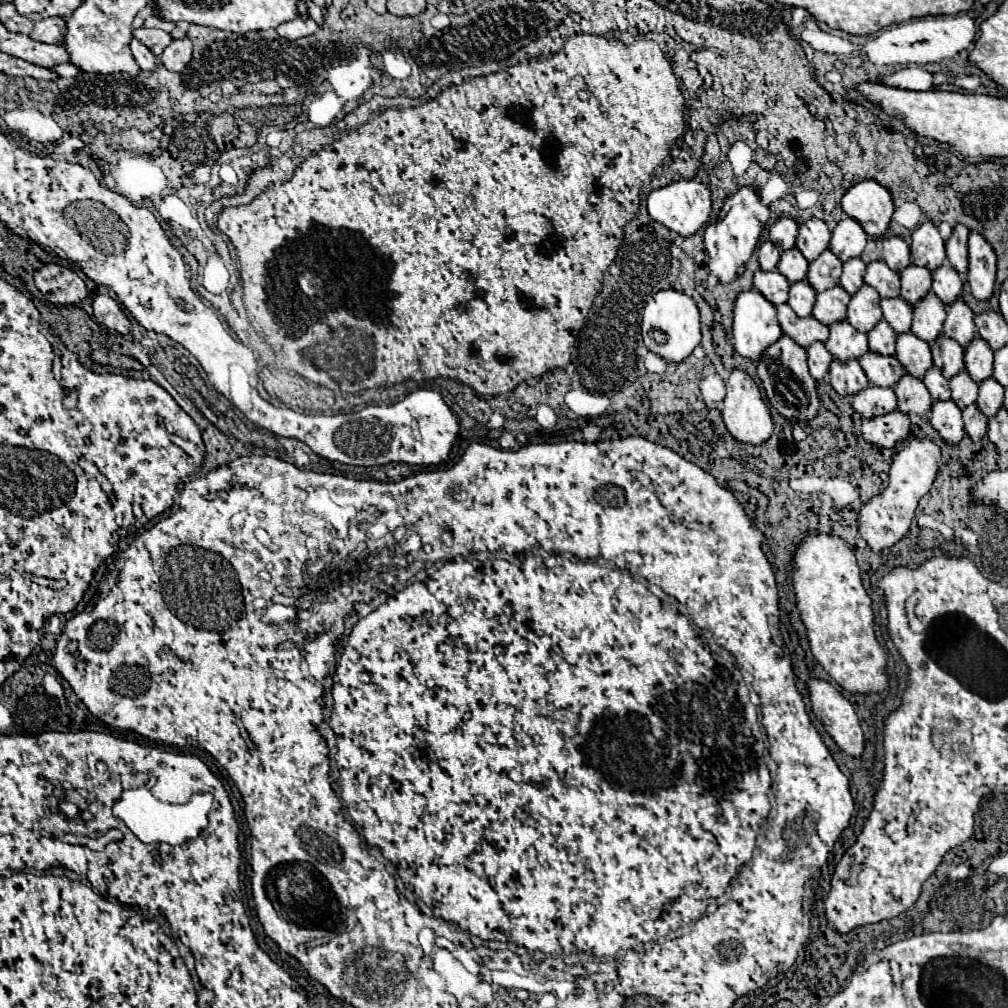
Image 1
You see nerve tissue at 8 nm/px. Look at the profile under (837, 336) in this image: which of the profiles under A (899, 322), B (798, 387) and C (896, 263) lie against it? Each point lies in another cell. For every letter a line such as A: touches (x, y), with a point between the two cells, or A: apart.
A: apart
B: apart
C: apart

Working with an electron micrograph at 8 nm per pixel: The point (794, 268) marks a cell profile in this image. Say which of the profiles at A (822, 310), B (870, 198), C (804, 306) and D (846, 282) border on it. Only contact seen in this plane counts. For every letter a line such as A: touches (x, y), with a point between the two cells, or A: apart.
A: apart
B: apart
C: touches (797, 281)
D: apart

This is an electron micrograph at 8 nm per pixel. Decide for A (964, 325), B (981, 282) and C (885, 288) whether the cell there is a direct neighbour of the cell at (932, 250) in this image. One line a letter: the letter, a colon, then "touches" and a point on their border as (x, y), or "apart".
A: apart
B: apart
C: apart

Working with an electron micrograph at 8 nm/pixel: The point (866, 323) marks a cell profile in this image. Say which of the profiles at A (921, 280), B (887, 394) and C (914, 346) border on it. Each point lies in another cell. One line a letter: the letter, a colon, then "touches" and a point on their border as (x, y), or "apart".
A: apart
B: apart
C: apart

